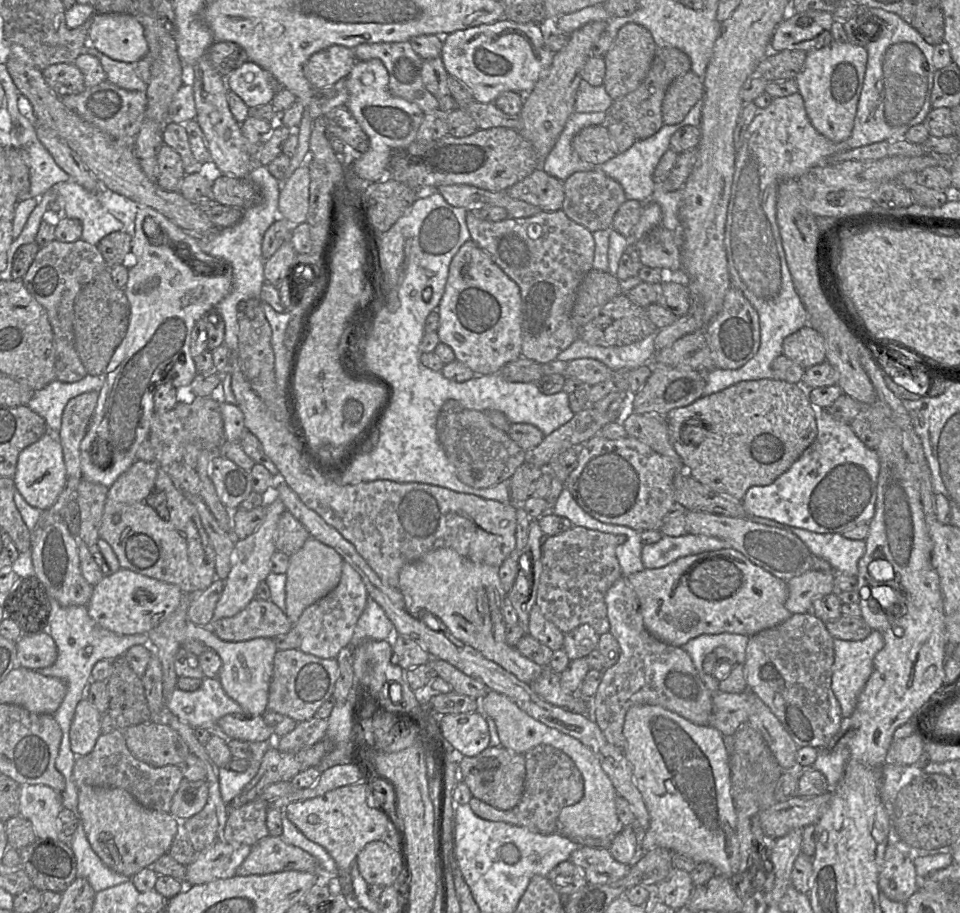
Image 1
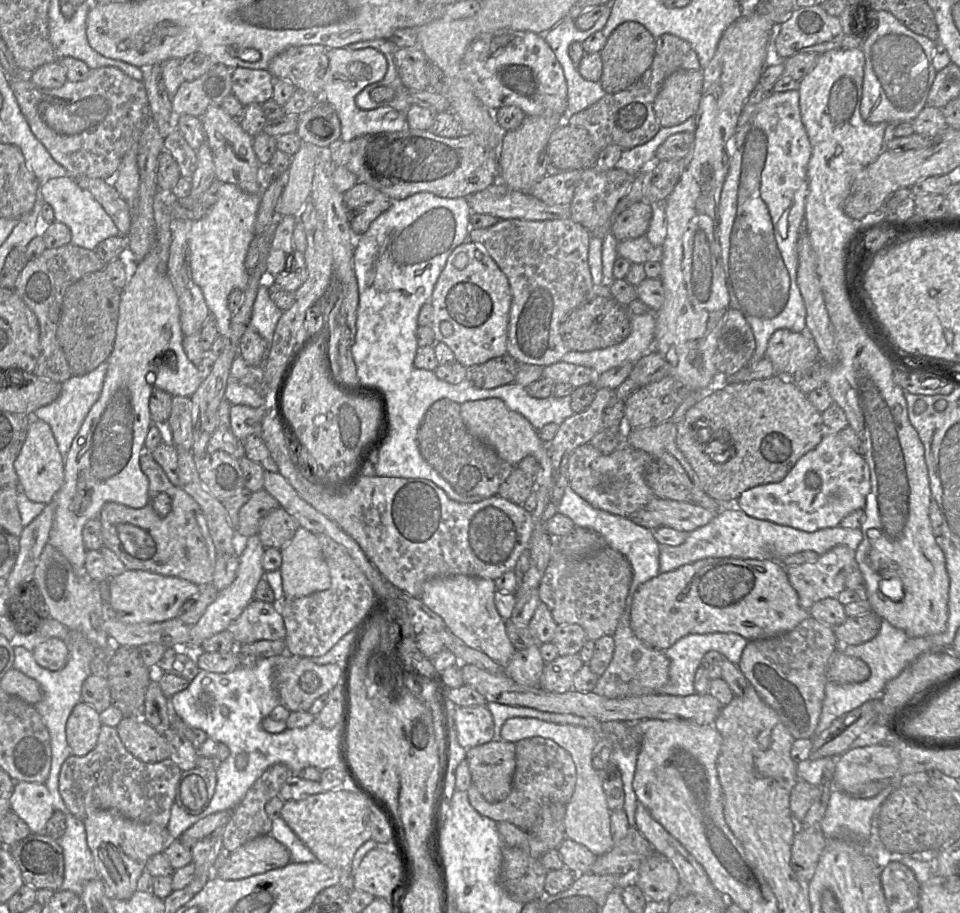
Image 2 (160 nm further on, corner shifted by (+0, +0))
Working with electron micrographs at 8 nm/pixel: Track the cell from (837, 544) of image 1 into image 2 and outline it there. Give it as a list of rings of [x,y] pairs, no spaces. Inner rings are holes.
[[[724,507],[708,524],[688,533],[681,545],[661,546],[659,570],[660,573],[667,573],[705,558],[775,560],[781,563],[784,558],[793,554],[813,551],[822,555],[840,545],[856,551],[862,539],[861,528],[846,529],[837,526],[805,532],[749,517],[736,507]]]

